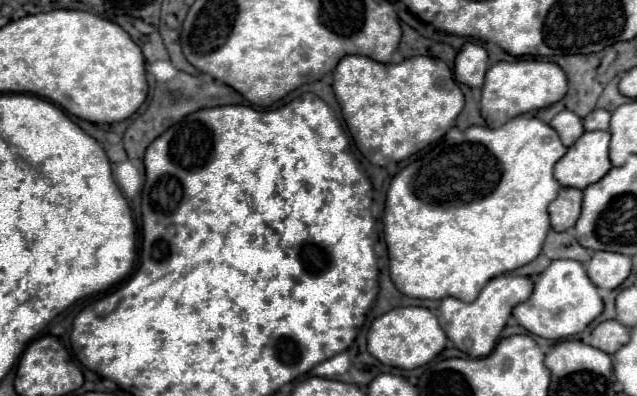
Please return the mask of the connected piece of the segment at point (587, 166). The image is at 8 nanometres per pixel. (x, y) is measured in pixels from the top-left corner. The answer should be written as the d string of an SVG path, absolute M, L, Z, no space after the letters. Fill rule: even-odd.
M585 132L555 164L557 182L579 190L599 182L611 170L609 140L609 132Z

